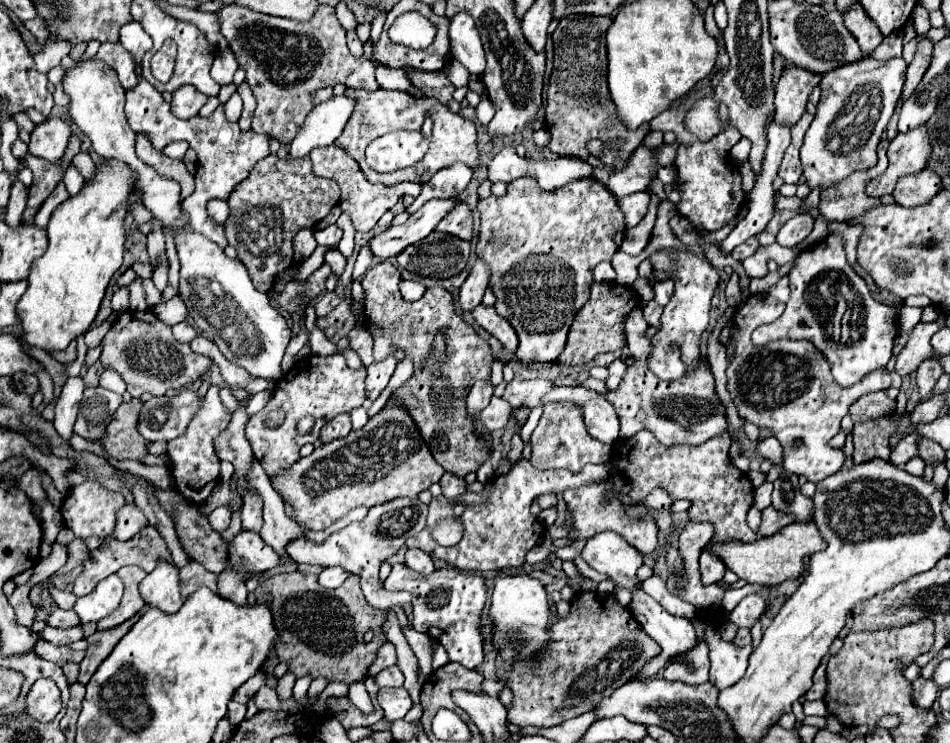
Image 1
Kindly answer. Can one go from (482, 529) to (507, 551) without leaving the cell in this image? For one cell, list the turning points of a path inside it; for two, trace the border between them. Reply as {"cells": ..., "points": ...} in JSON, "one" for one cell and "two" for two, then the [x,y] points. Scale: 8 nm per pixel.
{"cells":"one","points":[[498,538]]}

